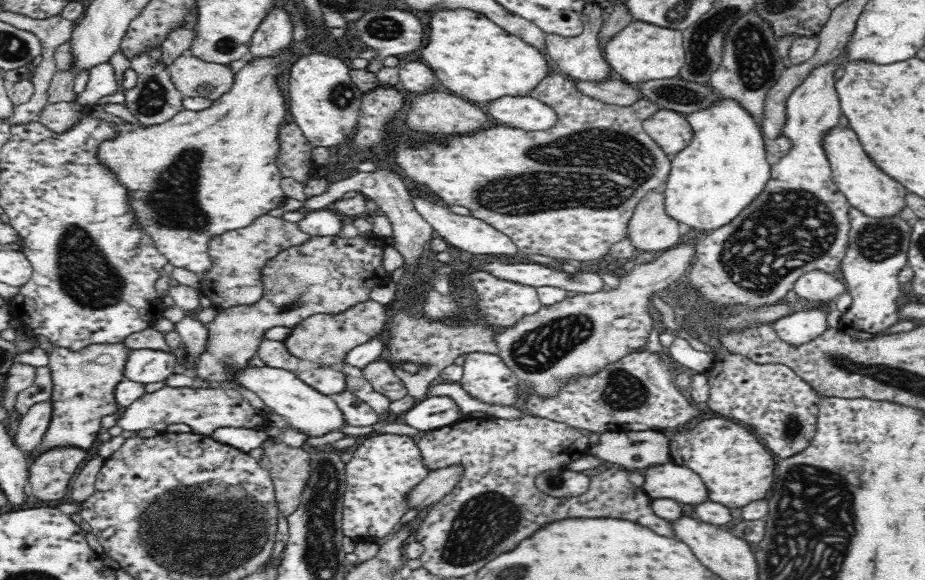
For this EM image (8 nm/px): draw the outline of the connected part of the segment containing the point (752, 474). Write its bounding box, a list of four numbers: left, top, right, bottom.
[670,417,777,508]

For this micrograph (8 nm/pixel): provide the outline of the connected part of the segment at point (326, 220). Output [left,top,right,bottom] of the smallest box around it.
[296,207,349,236]

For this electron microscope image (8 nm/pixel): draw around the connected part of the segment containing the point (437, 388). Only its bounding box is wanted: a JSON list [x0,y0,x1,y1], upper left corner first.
[425,380,524,420]

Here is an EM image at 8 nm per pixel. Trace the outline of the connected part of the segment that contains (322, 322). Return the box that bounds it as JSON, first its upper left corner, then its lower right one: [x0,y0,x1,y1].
[283,299,388,368]

